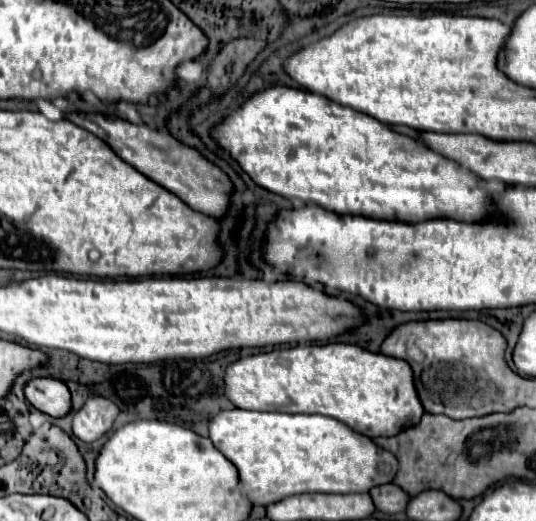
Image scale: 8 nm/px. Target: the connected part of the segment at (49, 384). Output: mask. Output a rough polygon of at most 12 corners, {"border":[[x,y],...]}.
{"border":[[34,379],[24,393],[50,417],[72,409],[70,391],[58,379]]}

